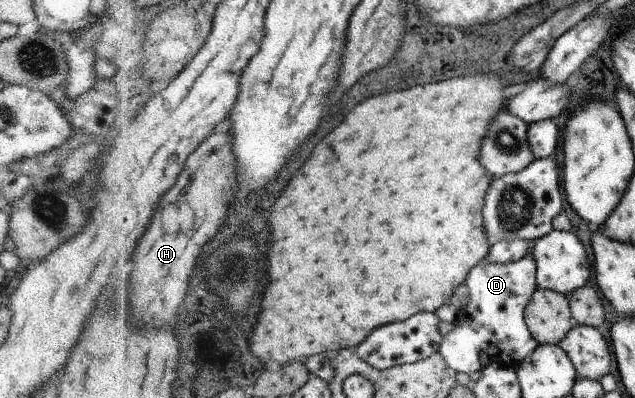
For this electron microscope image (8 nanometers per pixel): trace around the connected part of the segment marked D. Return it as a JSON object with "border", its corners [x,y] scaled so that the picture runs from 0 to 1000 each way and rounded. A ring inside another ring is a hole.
{"border":[[[830,636],[819,653],[803,658],[803,663],[775,663],[762,653],[739,683],[739,693],[731,709],[737,721],[739,759],[721,791],[715,824],[696,852],[691,882],[707,912],[709,925],[713,925],[718,937],[746,940],[746,935],[761,925],[759,910],[756,910],[759,884],[767,884],[775,910],[814,920],[822,905],[828,902],[828,894],[846,879],[850,864],[836,844],[828,809],[825,809],[828,764],[835,759],[838,739],[847,724],[844,683],[846,656],[841,653],[838,638]]]}

